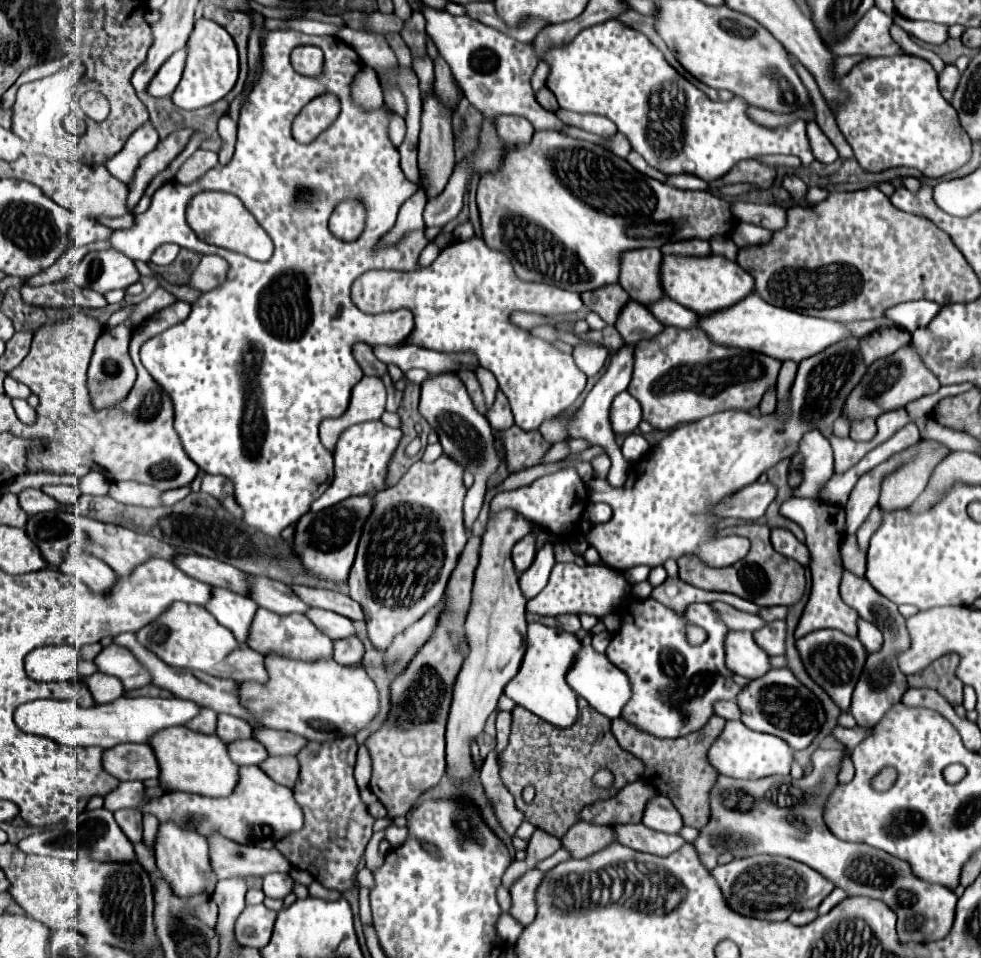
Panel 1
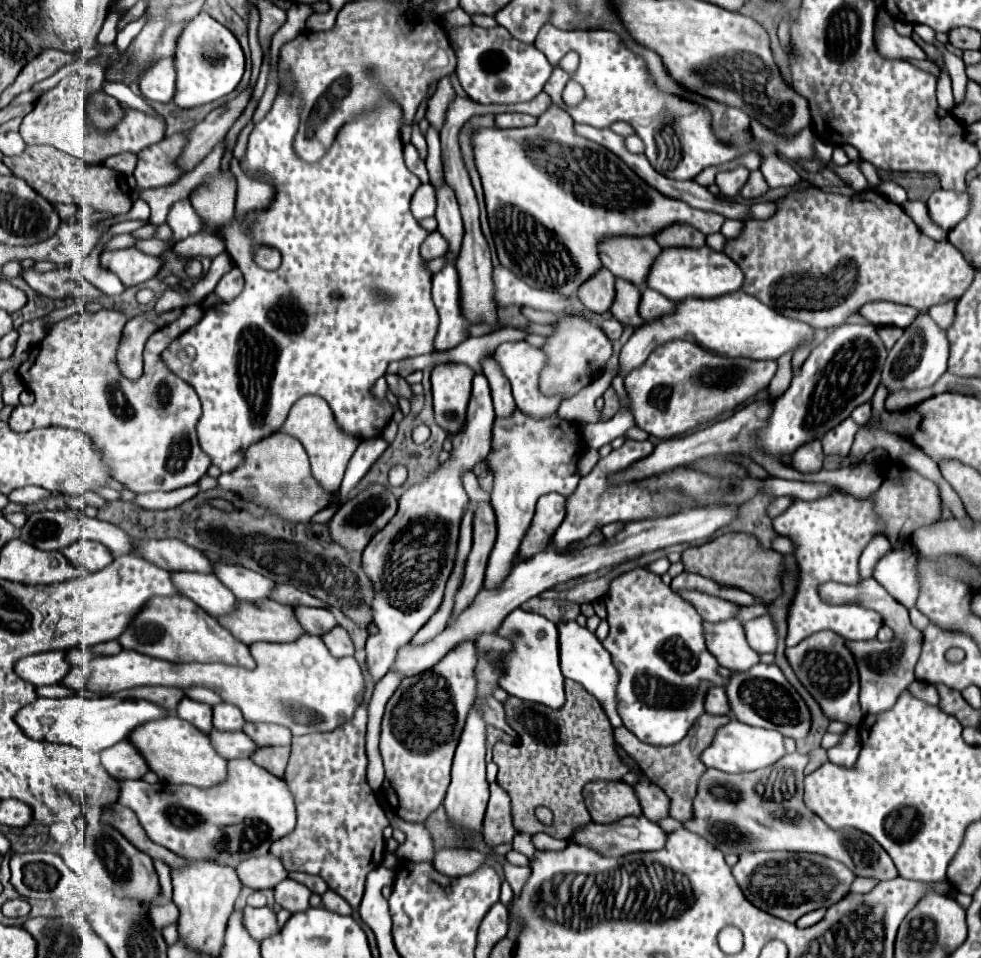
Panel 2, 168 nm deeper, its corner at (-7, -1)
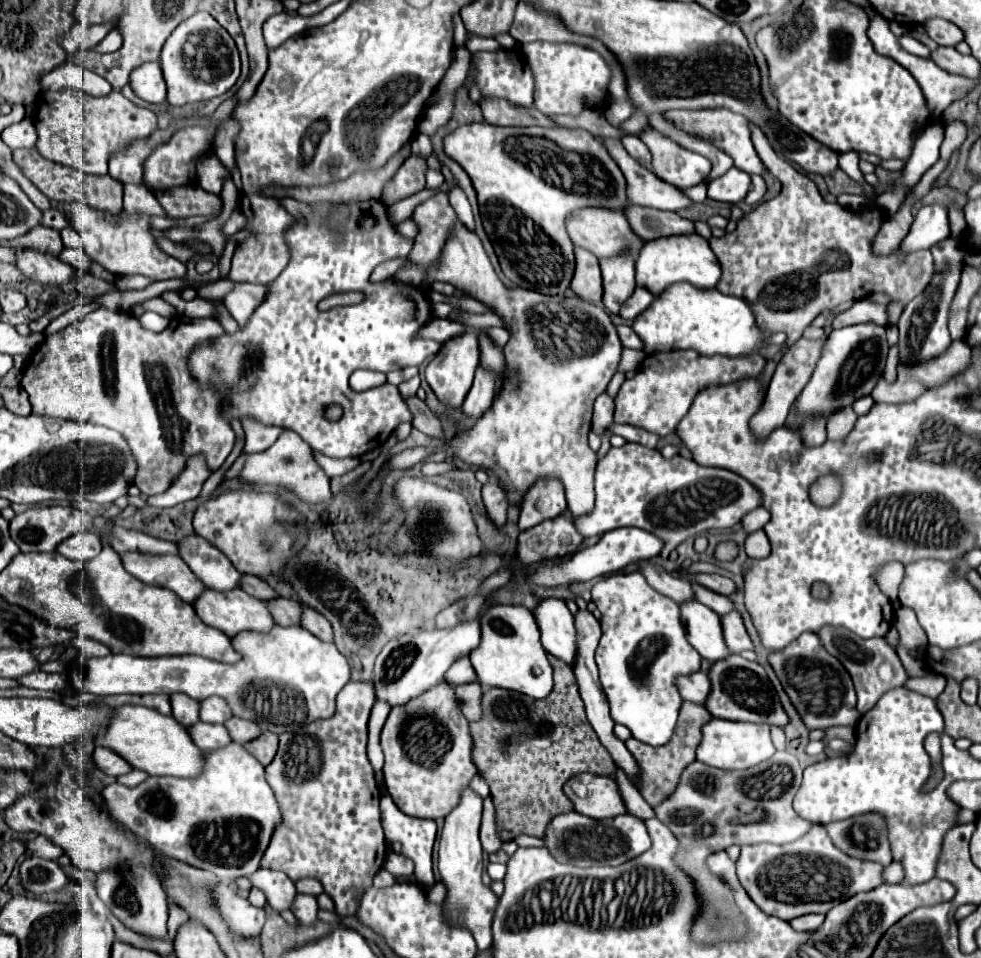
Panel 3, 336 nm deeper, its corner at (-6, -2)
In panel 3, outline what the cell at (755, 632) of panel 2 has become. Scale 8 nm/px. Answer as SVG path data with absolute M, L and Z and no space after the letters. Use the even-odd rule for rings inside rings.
M731 612L727 616L723 616L723 636L725 642L729 644L729 650L733 654L739 654L743 650L753 650L753 642L747 634L747 628L743 624L743 616L741 612Z

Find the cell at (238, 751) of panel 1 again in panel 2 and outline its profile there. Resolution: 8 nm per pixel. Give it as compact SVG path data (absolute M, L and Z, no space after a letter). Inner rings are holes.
M212 729L208 733L212 747L218 751L224 759L238 759L238 757L250 757L256 749L254 741L244 735L242 731L218 731Z

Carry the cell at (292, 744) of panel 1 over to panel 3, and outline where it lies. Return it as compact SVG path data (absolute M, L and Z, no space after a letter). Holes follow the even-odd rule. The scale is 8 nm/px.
M229 718L229 722L225 722L225 728L229 730L231 738L239 744L247 744L251 738L255 740L261 732L265 732L257 722L251 722L251 720L243 720L243 718Z

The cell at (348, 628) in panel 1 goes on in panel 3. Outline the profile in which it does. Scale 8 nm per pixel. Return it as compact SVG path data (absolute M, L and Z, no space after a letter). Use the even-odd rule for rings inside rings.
M277 598L271 600L269 610L279 626L301 626L301 616L303 616L303 606L291 598Z

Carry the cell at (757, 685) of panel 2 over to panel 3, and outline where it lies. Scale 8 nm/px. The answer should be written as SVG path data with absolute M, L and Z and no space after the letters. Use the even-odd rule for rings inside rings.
M733 654L721 662L715 662L709 670L711 694L707 698L705 708L723 720L733 722L755 722L755 724L771 724L785 728L789 724L789 716L785 714L779 696L771 690L771 682L767 680L767 672L761 664L749 662L739 654Z

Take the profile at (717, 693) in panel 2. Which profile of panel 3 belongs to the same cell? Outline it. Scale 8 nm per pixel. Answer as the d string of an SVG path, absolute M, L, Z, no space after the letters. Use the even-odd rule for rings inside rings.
M693 672L689 676L681 676L677 680L679 686L679 694L683 700L693 702L693 704L705 704L705 700L709 698L711 692L711 684L709 684L709 676L705 672Z

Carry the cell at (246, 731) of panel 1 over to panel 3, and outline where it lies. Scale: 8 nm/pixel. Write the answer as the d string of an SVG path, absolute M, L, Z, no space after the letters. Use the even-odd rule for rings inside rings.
M211 696L209 700L201 702L201 722L209 724L225 724L233 716L229 704L221 700L219 696Z

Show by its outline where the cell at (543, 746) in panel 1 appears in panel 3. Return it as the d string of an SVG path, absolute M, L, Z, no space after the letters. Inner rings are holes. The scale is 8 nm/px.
M549 656L549 662L553 664L555 670L555 686L553 692L543 698L543 700L533 700L525 694L513 692L513 690L503 690L503 688L489 688L483 694L483 718L479 722L471 722L471 736L473 736L473 760L479 770L479 774L485 776L489 788L491 788L491 798L495 802L497 810L497 832L501 840L509 842L515 840L521 834L537 836L543 838L549 822L565 812L573 810L573 802L565 796L563 784L583 772L589 774L603 774L603 776L613 776L617 772L615 762L611 760L609 752L601 746L597 740L597 734L593 732L587 716L585 716L585 706L579 696L579 688L575 682L573 668L569 668L565 662L557 660L555 656Z

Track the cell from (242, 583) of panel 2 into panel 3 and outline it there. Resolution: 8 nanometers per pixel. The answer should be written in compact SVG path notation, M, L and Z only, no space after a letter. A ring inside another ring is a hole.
M187 536L179 542L179 556L187 562L187 566L199 576L203 584L211 590L229 592L239 588L243 574L233 568L227 556L209 544L205 538Z

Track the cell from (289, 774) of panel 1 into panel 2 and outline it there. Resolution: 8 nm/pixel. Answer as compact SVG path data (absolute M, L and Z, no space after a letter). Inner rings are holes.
M258 747L250 759L256 765L270 771L272 775L282 777L282 771L286 769L288 757L290 757L290 747Z

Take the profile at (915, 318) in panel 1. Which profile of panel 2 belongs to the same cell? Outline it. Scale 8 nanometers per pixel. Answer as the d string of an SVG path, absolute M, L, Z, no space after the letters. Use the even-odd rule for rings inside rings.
M874 301L874 303L866 303L864 307L860 307L858 311L866 321L870 321L872 325L894 325L894 327L906 327L910 325L910 321L916 319L918 311L914 311L912 307L902 307L902 305L894 305L888 301Z

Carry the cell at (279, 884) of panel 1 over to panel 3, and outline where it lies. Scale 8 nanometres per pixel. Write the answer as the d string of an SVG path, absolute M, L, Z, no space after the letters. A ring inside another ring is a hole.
M297 892L295 898L293 898L293 904L291 904L291 912L295 914L295 918L301 922L301 924L311 924L315 918L317 918L317 898L311 896L311 894L301 894Z

